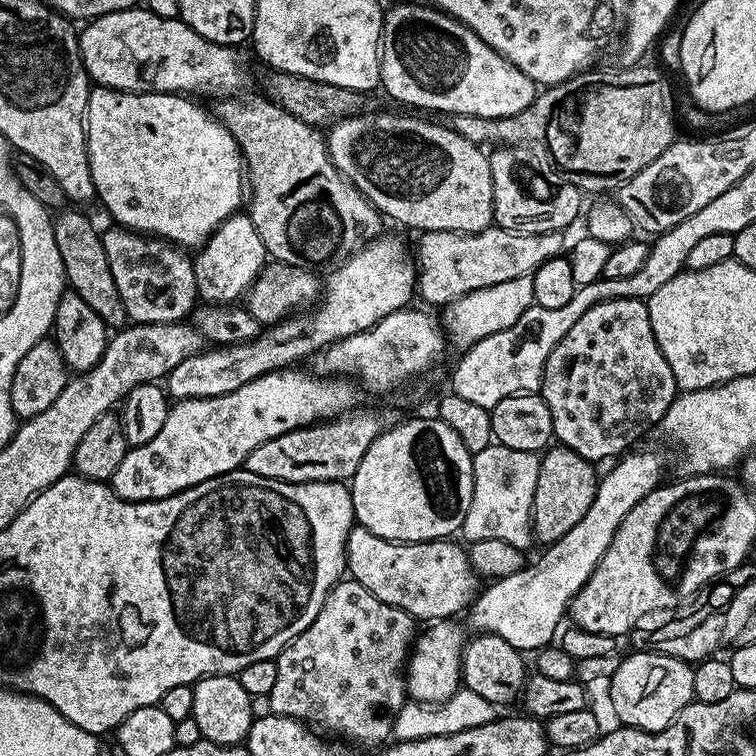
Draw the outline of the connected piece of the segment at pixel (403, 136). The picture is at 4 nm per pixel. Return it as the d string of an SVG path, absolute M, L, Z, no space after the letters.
M404 110L396 111L400 112L359 112L357 116L331 125L326 139L334 166L338 166L340 173L380 211L381 217L388 219L389 216L408 228L417 228L417 233L481 232L493 227L494 182L490 174L489 153L479 144L466 142L466 138L450 130L447 123L435 124L432 121L435 119Z

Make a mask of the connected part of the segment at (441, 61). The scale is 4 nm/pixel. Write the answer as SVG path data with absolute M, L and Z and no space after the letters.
M426 2L396 4L385 11L384 34L380 46L380 83L383 91L388 91L389 98L400 103L397 105L423 110L428 114L444 112L448 116L478 114L478 118L510 118L514 114L522 114L522 110L530 107L538 95L535 80L522 74L522 70L502 58L502 54L486 46L486 42L482 42L482 38L478 38L478 34L474 34L474 30L467 28L461 20L439 12Z

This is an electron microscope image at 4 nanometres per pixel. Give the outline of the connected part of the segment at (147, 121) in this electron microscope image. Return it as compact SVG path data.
M96 86L88 93L86 117L88 165L99 203L104 203L119 227L167 240L184 250L199 249L223 220L241 211L246 196L246 169L238 142L209 109L199 108L192 100L171 92L119 92Z

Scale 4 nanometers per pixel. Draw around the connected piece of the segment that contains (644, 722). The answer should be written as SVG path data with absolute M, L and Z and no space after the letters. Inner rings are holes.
M632 650L629 651L629 656L626 655L621 659L618 670L614 670L612 679L607 681L606 688L608 688L608 696L612 699L612 712L617 716L621 725L630 728L640 728L643 732L661 732L666 726L670 726L670 722L679 714L682 709L688 704L693 703L694 700L694 674L692 673L693 665L687 660L680 660L676 656L667 656L661 652L649 652L647 650Z

